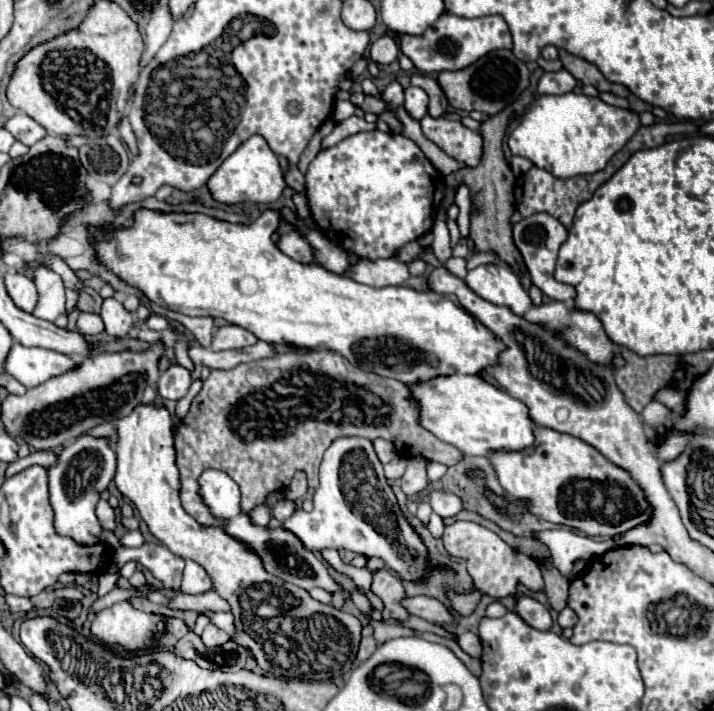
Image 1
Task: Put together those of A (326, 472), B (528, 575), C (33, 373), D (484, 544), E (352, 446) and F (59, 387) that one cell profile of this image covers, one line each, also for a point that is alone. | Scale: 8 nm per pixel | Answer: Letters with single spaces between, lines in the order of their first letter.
A E
B D
C
F

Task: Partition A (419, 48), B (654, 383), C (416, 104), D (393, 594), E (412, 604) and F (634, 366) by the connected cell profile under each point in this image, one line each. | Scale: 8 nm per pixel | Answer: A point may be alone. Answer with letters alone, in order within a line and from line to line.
A
B F
C
D
E

